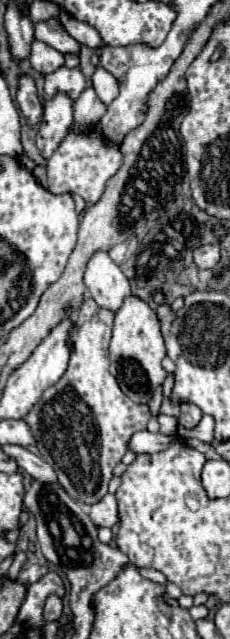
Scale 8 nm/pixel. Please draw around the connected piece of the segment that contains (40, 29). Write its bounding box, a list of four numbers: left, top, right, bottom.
[35,17,79,53]

